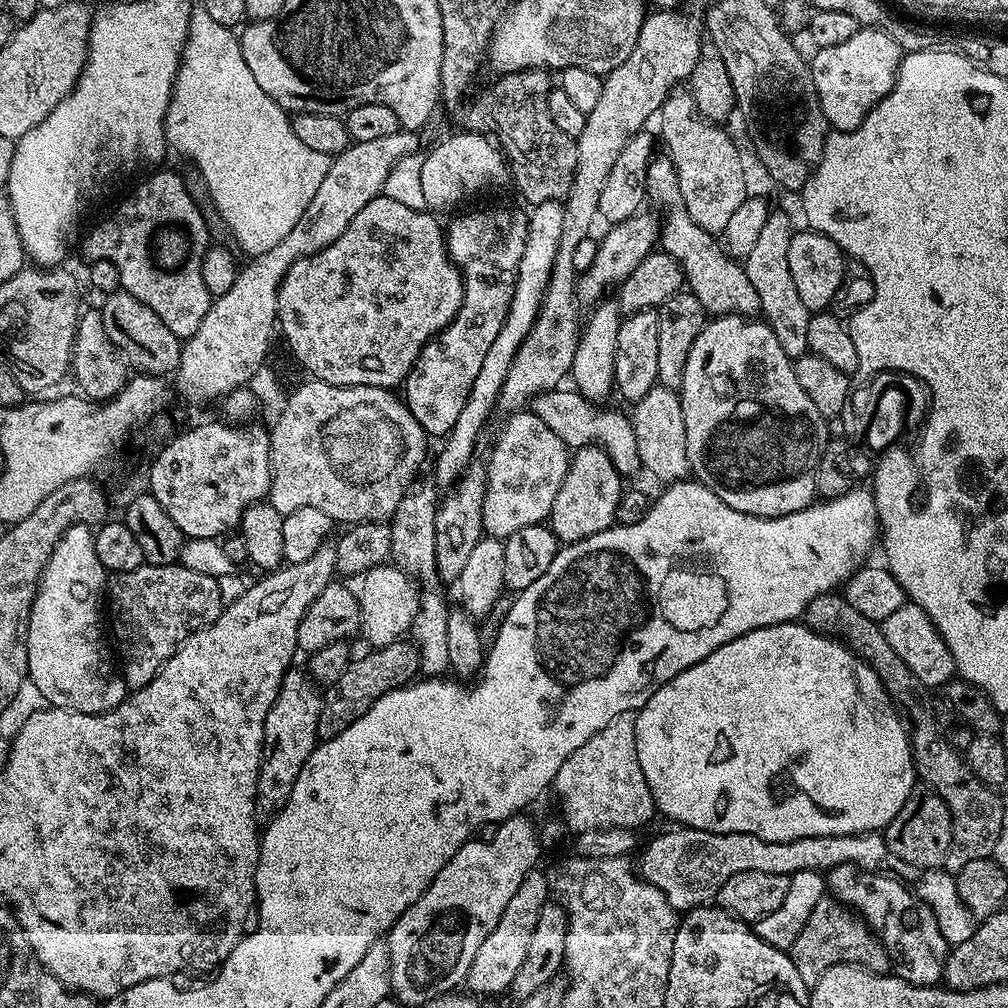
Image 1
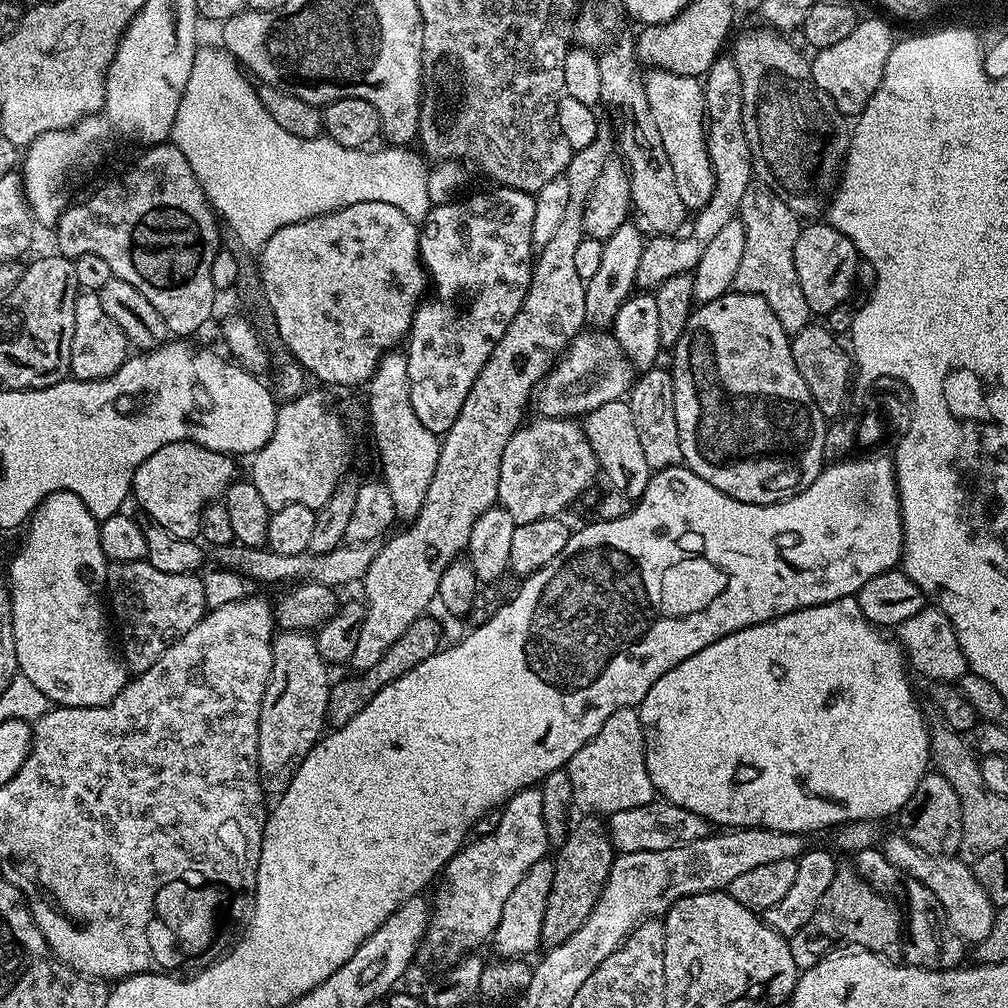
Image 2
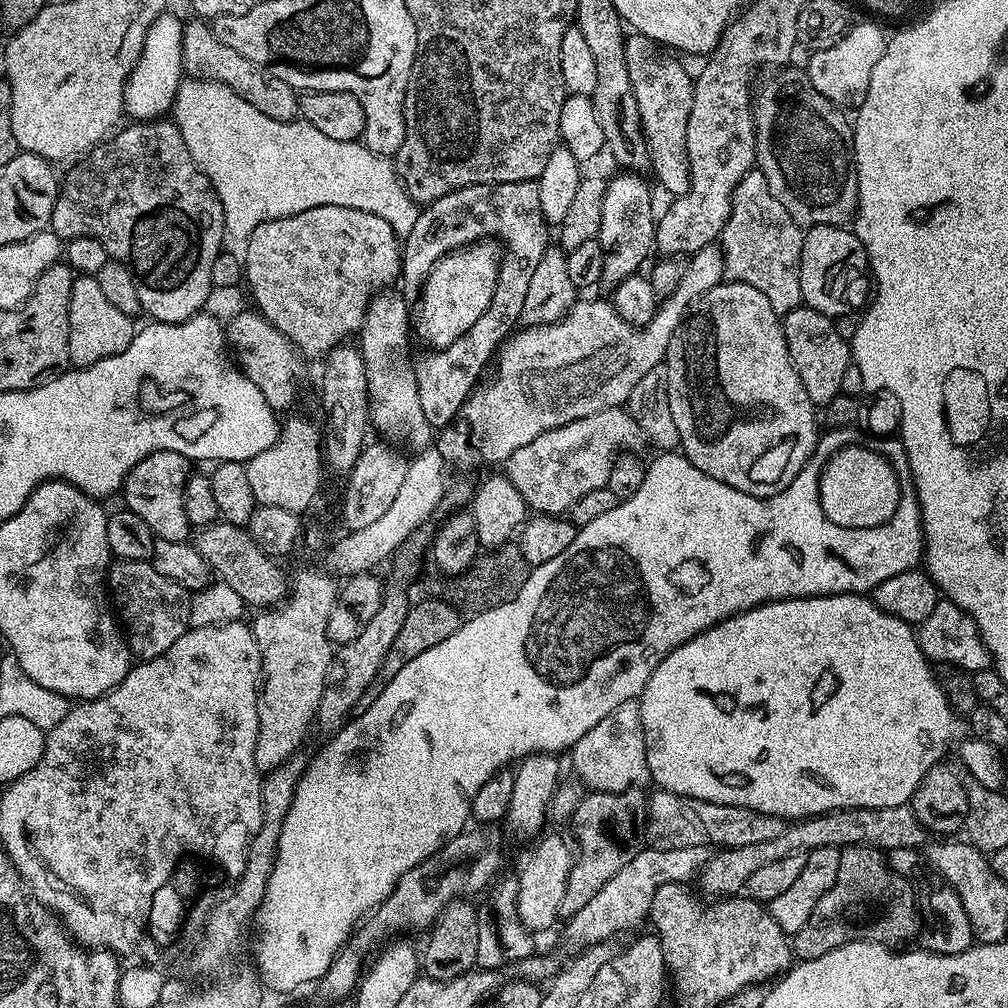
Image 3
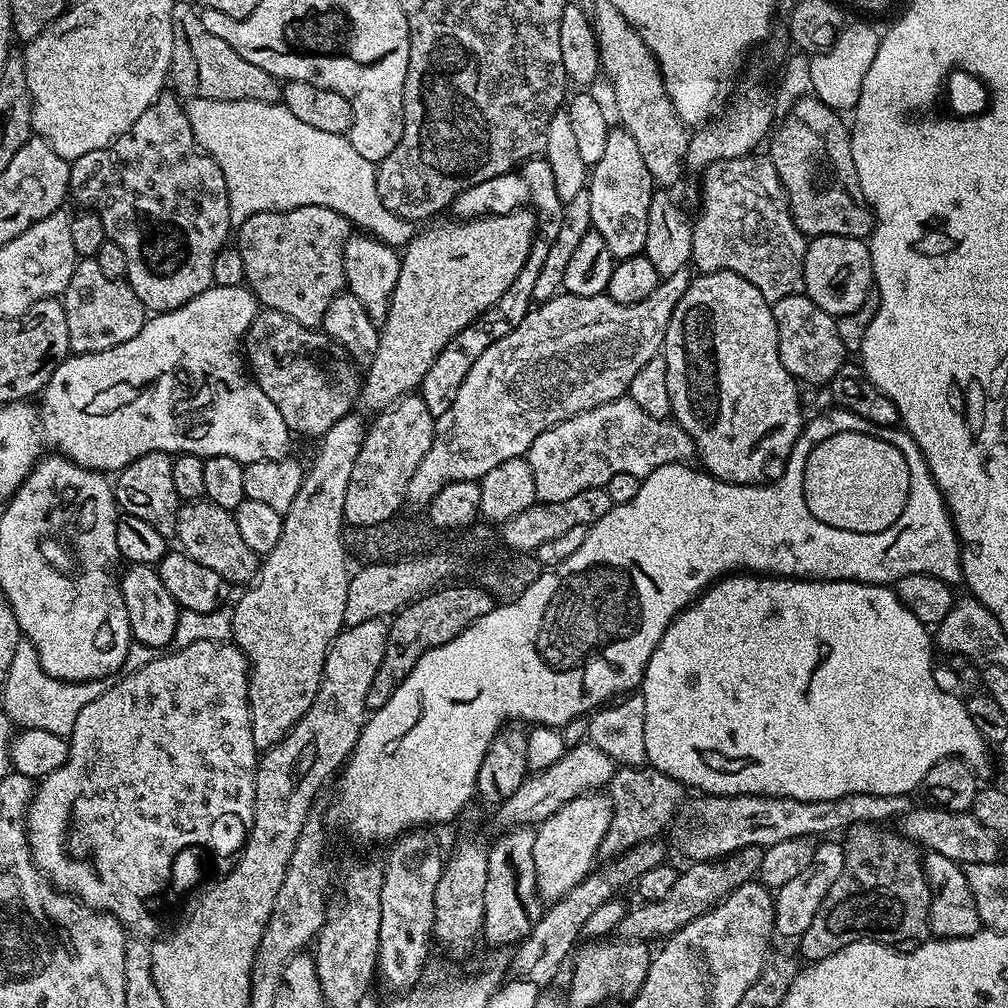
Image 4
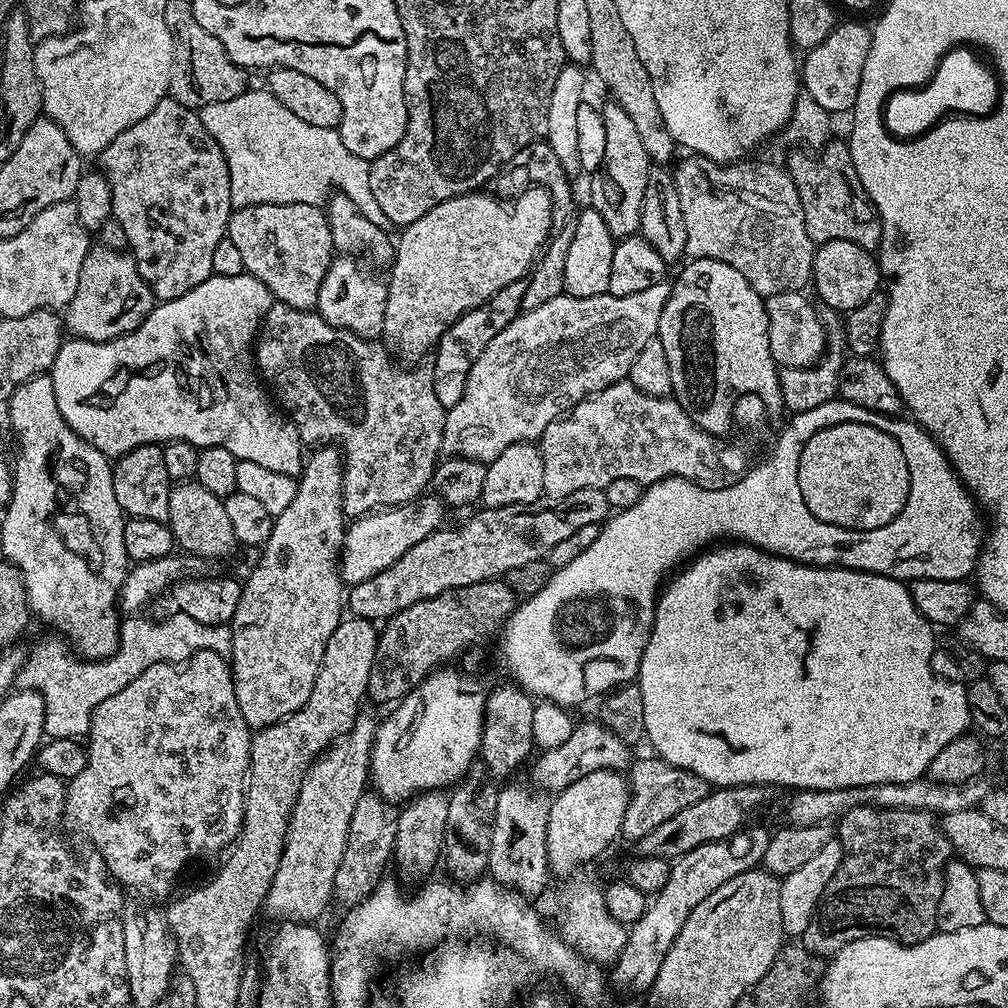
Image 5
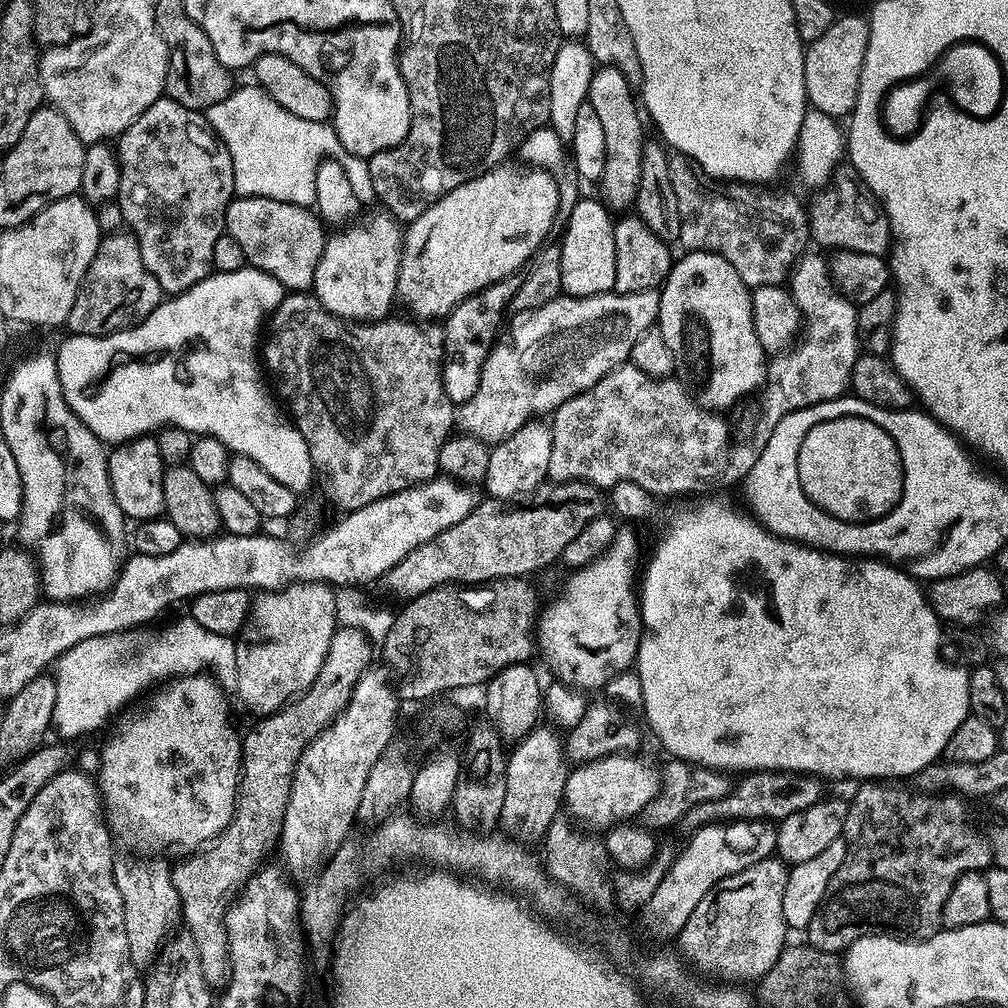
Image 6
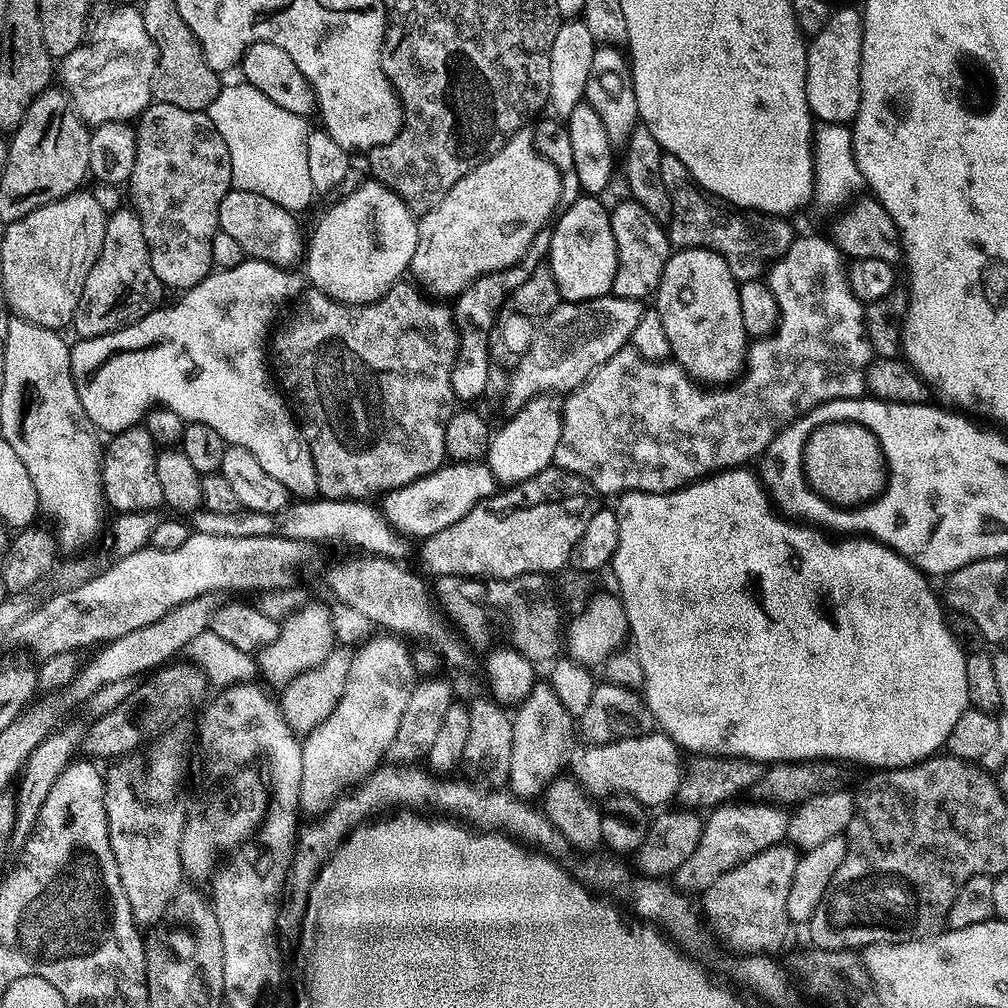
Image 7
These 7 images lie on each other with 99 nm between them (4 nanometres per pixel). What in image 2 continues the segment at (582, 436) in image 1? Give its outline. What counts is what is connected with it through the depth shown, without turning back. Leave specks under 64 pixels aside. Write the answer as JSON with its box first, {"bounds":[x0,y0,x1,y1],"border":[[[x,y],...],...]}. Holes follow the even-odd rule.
{"bounds":[582,398,654,502],"border":[[[621,398],[606,402],[606,406],[598,406],[598,410],[587,414],[582,427],[596,455],[599,471],[608,479],[607,487],[618,494],[626,494],[626,498],[633,502],[639,500],[652,481],[654,470],[646,462],[638,429],[634,427],[634,410],[627,399]]]}

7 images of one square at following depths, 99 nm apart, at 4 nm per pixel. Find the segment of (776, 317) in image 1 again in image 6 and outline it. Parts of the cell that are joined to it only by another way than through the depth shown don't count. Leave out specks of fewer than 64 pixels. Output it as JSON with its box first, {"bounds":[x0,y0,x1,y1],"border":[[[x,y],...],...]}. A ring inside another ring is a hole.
{"bounds":[668,151,810,289],"border":[[[677,151],[669,155],[668,170],[674,198],[678,198],[678,244],[681,244],[681,249],[713,252],[726,258],[749,289],[785,283],[793,264],[810,244],[803,203],[800,205],[792,196],[740,196],[735,200],[711,188],[716,186],[701,179],[690,167],[688,157]]]}

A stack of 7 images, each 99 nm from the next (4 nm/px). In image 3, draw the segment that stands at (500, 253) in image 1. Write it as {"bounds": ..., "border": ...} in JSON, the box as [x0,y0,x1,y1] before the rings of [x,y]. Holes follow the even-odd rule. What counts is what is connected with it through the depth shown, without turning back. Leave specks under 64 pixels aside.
{"bounds":[403,180,550,430],"border":[[[527,180],[455,188],[450,194],[427,205],[421,211],[418,222],[414,222],[414,230],[403,237],[403,271],[419,274],[427,274],[431,270],[434,258],[446,256],[469,244],[485,238],[499,238],[502,241],[502,271],[498,274],[494,298],[490,306],[486,306],[486,314],[482,314],[482,318],[478,318],[478,322],[474,322],[474,326],[470,326],[462,338],[450,342],[450,346],[445,348],[429,351],[429,356],[421,364],[415,365],[418,402],[422,402],[422,414],[426,414],[426,422],[433,430],[446,427],[455,416],[457,419],[463,413],[465,402],[485,375],[484,367],[493,363],[502,345],[517,331],[521,323],[522,305],[526,302],[530,287],[530,274],[538,267],[544,251],[550,247],[548,231],[550,225],[542,214],[538,183]]]}

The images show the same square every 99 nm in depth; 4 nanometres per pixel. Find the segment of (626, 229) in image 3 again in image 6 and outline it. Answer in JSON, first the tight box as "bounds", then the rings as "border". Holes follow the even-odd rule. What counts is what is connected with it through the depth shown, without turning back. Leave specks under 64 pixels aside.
{"bounds":[586,66,646,209],"border":[[[614,66],[597,67],[590,78],[590,90],[586,102],[594,106],[594,114],[598,114],[606,142],[606,166],[598,181],[601,192],[599,195],[609,209],[631,209],[636,202],[638,174],[642,164],[642,146],[646,139],[645,121],[642,119],[642,108],[638,103],[633,81],[626,79],[622,70]]]}

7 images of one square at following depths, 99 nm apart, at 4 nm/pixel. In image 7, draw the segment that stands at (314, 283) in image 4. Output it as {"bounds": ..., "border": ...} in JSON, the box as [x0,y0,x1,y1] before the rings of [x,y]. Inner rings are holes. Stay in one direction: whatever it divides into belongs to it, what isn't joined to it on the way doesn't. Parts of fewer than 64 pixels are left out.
{"bounds":[218,187,306,266],"border":[[[232,187],[226,198],[222,198],[222,206],[218,206],[220,231],[230,234],[241,244],[245,257],[281,266],[295,265],[292,263],[306,252],[306,236],[300,233],[296,220],[293,213],[262,198],[262,194],[250,194],[250,190],[241,188]]]}

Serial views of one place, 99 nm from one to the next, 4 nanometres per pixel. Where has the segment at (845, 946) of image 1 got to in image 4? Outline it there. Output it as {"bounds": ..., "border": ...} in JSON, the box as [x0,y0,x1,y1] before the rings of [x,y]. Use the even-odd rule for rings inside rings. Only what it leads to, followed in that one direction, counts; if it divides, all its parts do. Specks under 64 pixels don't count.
{"bounds":[798,824,932,962],"border":[[[884,824],[850,826],[842,843],[846,854],[842,874],[830,886],[830,894],[822,898],[814,922],[798,937],[799,955],[815,962],[859,940],[877,940],[889,946],[916,946],[927,941],[932,895],[924,877],[921,849]]]}

